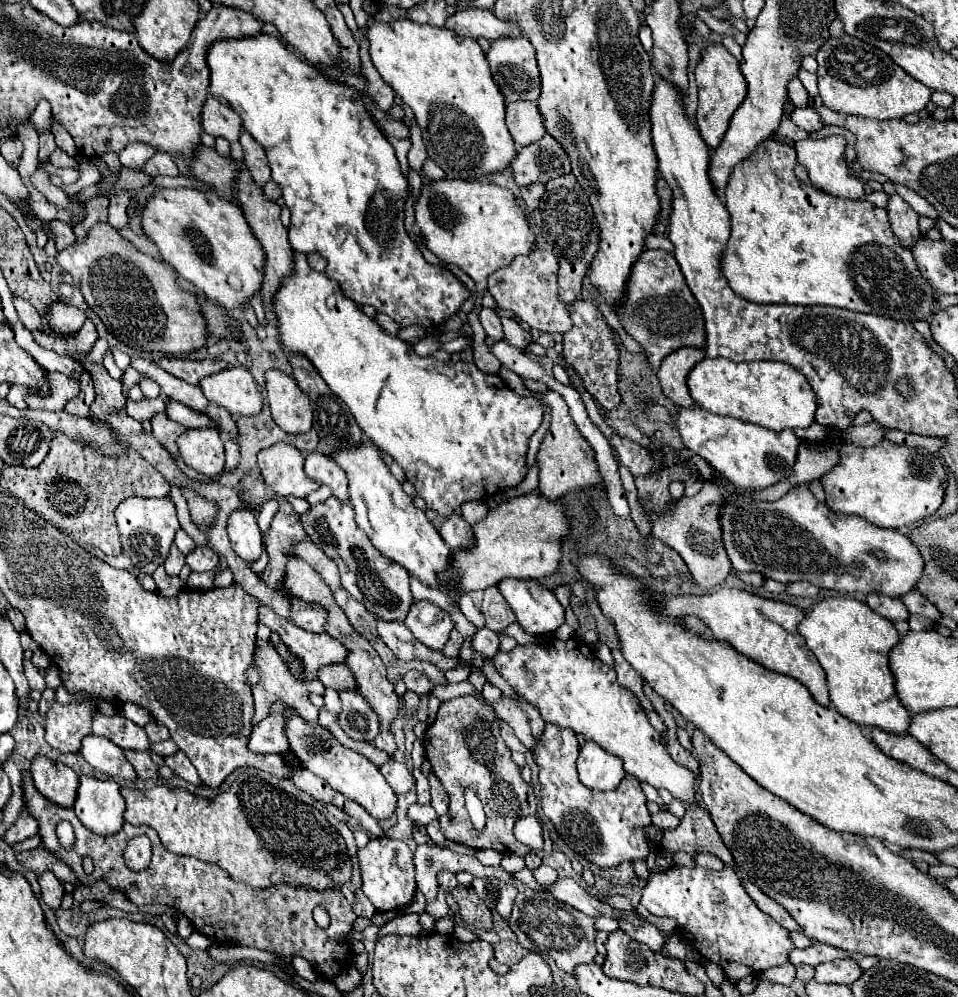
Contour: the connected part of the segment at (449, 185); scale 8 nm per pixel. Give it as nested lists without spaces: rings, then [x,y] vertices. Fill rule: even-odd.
[[[442,179],[422,183],[420,197],[414,205],[416,225],[426,247],[444,263],[458,265],[476,281],[482,297],[486,279],[500,267],[506,267],[514,257],[532,251],[534,233],[530,231],[522,207],[514,201],[508,189],[486,181]]]

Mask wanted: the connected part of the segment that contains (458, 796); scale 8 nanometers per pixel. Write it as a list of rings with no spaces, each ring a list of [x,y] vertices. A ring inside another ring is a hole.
[[[474,695],[456,697],[440,705],[436,721],[428,727],[424,735],[426,759],[432,763],[436,777],[442,781],[448,797],[450,809],[440,817],[440,831],[446,839],[474,847],[474,849],[496,849],[500,853],[526,855],[532,853],[530,847],[522,845],[512,829],[518,817],[536,815],[537,802],[533,788],[522,779],[520,767],[512,761],[510,749],[500,735],[500,717],[494,707]],[[472,787],[486,811],[486,827],[476,831],[466,807],[464,789]]]

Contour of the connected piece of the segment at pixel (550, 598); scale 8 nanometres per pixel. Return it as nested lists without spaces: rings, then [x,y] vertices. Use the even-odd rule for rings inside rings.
[[[504,579],[498,589],[516,613],[518,623],[532,635],[554,633],[564,623],[564,607],[556,595],[532,579]]]

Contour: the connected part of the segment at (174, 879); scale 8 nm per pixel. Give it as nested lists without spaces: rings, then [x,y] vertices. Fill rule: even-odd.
[[[30,773],[22,775],[22,793],[24,793],[24,807],[28,809],[30,817],[38,821],[38,835],[42,839],[40,847],[54,853],[58,859],[62,859],[68,867],[74,869],[74,873],[80,877],[84,885],[92,885],[98,879],[104,879],[110,889],[122,891],[128,901],[134,905],[148,905],[162,897],[166,905],[180,911],[192,927],[206,935],[208,939],[216,941],[218,945],[242,945],[242,947],[256,947],[268,953],[274,953],[278,959],[282,959],[286,965],[292,965],[292,959],[304,957],[312,969],[324,977],[326,981],[334,981],[346,967],[350,969],[352,959],[352,947],[348,941],[348,933],[352,931],[352,925],[356,921],[356,913],[352,911],[350,903],[344,899],[340,889],[328,889],[328,891],[316,891],[312,887],[298,887],[298,885],[274,885],[268,889],[252,889],[250,885],[236,883],[228,877],[226,871],[222,871],[218,865],[198,861],[194,857],[180,857],[168,853],[156,831],[150,827],[134,827],[130,823],[124,823],[122,829],[116,835],[102,837],[90,833],[80,819],[74,815],[72,809],[60,807],[44,799],[32,779]],[[58,821],[70,821],[74,825],[76,833],[76,845],[72,851],[64,851],[58,845],[58,839],[54,835]],[[136,835],[146,835],[152,841],[152,863],[144,871],[132,871],[124,863],[124,849],[128,841]],[[90,855],[94,859],[94,873],[84,875],[82,859]],[[324,905],[330,915],[330,925],[326,929],[318,927],[312,911],[314,907]]]

